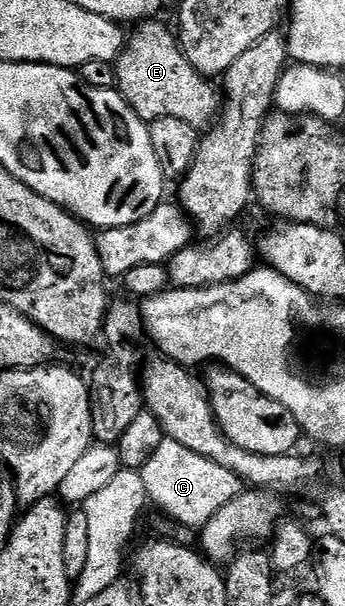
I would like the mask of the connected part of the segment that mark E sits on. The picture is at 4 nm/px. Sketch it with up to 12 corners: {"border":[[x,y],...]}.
{"border":[[146,20],[118,57],[116,89],[149,124],[219,117],[213,81],[177,33]]}

